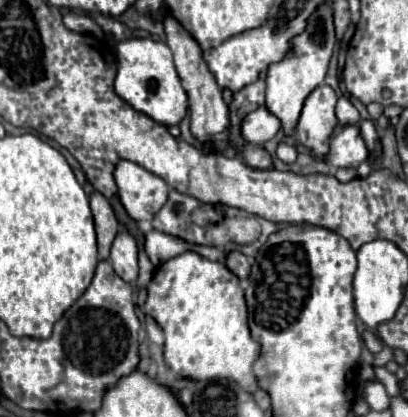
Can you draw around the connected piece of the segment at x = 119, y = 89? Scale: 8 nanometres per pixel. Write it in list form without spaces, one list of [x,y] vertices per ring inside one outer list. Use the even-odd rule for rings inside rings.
[[[127,39],[115,43],[117,51],[117,77],[115,77],[115,93],[127,101],[135,111],[151,117],[153,121],[171,127],[179,125],[187,115],[187,93],[181,87],[181,79],[177,75],[171,49],[153,39]]]

